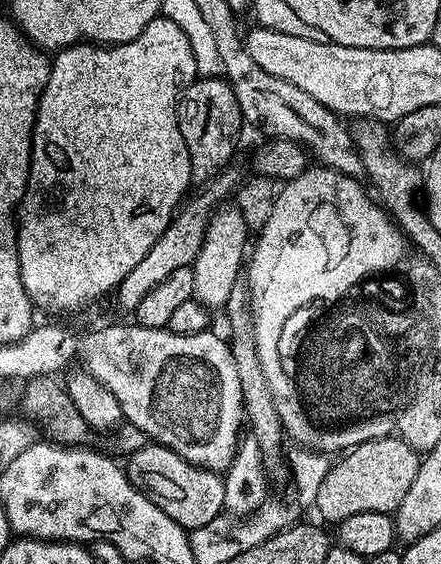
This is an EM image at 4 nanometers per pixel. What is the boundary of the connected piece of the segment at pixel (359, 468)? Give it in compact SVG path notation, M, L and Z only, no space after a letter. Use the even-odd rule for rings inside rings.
M371 436L352 446L340 458L343 459L323 474L321 484L313 491L315 510L324 518L324 523L344 522L349 516L357 516L357 512L394 515L401 500L405 500L405 492L409 492L413 484L413 476L417 476L421 454L409 448L401 437Z

